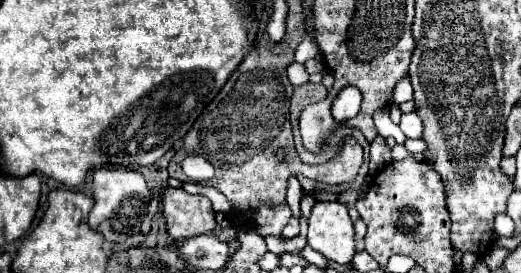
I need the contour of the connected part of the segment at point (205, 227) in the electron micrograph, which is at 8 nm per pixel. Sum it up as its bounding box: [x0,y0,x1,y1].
[162,189,216,241]

